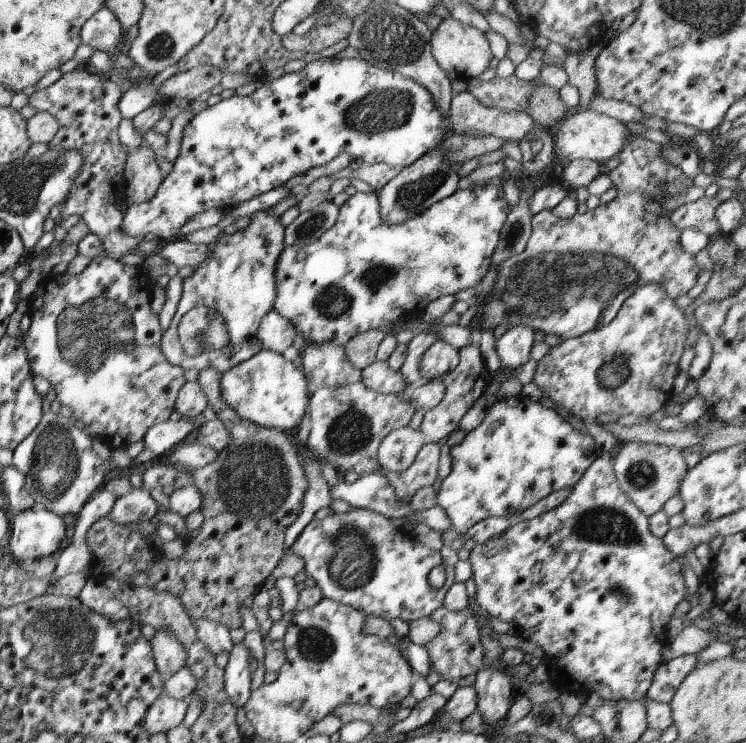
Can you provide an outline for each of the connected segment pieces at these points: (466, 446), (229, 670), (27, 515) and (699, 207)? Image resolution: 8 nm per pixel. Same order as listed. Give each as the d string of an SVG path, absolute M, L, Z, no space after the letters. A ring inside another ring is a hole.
M521 395L495 400L486 408L481 424L467 433L460 444L450 448L451 472L441 481L436 505L447 516L450 528L463 535L486 517L514 518L551 492L572 489L600 452L588 434L573 430L555 409L545 408Z
M234 641L234 646L228 651L228 662L223 669L223 689L235 708L242 708L251 693L249 653L243 642Z
M34 507L11 518L8 550L17 561L33 561L49 556L62 547L66 526L52 511Z
M702 197L695 202L682 205L669 214L671 225L679 232L687 228L698 229L708 238L712 238L713 234L719 235L718 225L714 218L717 206L718 202L713 197Z

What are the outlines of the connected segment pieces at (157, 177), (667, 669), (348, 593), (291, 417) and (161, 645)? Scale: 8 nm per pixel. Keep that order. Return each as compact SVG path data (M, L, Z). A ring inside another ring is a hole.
M145 144L127 153L123 173L125 195L132 204L149 201L162 182L162 175L152 149Z
M680 655L669 661L661 660L651 676L645 698L649 701L668 704L683 678L696 668L697 662L696 655Z
M351 508L349 512L345 512L345 514L334 514L330 513L325 516L323 520L312 519L303 531L299 534L299 537L295 540L295 543L292 545L290 549L292 554L295 554L298 558L301 558L301 561L304 565L304 571L302 577L308 577L313 580L319 591L321 592L322 599L328 599L334 601L335 603L341 604L342 606L347 606L357 611L363 612L367 617L379 617L387 622L390 620L399 620L406 623L413 622L419 618L427 618L437 609L442 606L443 598L447 593L447 590L454 584L454 568L453 566L447 566L443 564L443 560L440 558L440 552L435 550L430 550L426 548L422 544L418 542L409 532L406 531L405 528L395 528L393 524L391 524L391 520L387 519L385 516L381 514L372 512L368 509L355 509ZM436 566L441 566L445 569L445 582L443 582L443 586L437 590L437 588L431 588L429 584L427 584L427 575L432 568Z
M262 349L220 376L220 396L224 404L241 419L277 431L299 425L308 409L307 380L300 366L285 360L281 353Z
M158 629L148 642L150 643L156 674L162 681L169 679L184 667L187 652L173 633L169 633L167 629Z

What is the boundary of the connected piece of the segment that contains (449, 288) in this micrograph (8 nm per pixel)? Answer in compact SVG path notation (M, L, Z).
M490 181L486 182L483 186L457 190L449 197L435 202L424 212L415 214L415 216L401 223L384 223L379 212L380 205L376 192L372 192L371 190L368 192L356 192L356 194L353 194L341 204L338 208L338 216L336 217L335 223L326 232L323 232L320 238L304 246L284 246L282 252L279 254L274 267L275 299L272 309L291 324L292 330L297 330L301 333L305 344L332 341L335 344L345 345L358 333L395 324L395 322L404 317L411 317L413 315L419 317L423 314L427 304L430 304L437 298L448 295L454 296L461 290L477 288L488 270L490 259L496 248L508 210L506 209L506 201L500 183L498 181Z

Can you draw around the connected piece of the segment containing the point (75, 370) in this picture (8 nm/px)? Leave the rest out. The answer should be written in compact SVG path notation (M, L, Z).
M100 254L78 274L61 273L41 278L27 301L31 323L23 345L34 380L47 380L57 402L72 411L73 423L119 450L143 440L150 427L168 420L177 394L186 382L184 370L171 365L160 352L163 331L158 314L150 310L154 284L143 265L126 266Z

